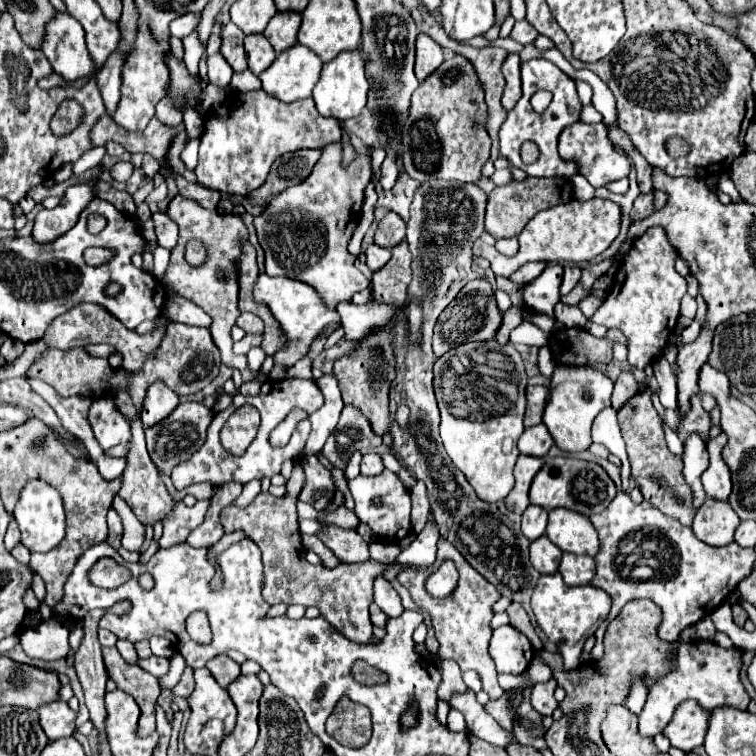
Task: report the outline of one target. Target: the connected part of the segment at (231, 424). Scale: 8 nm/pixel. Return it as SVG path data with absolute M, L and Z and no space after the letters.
M253 406L237 408L221 430L221 444L231 454L243 454L259 428L259 412Z

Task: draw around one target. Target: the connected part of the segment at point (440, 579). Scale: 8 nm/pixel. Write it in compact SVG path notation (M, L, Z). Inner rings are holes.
M446 560L430 575L425 587L431 596L445 598L449 592L453 592L453 588L456 588L458 579L459 574L454 562Z

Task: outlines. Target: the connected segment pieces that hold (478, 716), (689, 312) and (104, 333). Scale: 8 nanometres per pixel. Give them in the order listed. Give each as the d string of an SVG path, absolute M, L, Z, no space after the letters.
M465 690L463 694L453 694L449 704L451 704L451 708L459 710L465 716L467 728L471 730L473 736L477 736L477 738L481 738L485 742L491 742L495 746L503 746L503 748L517 742L513 732L503 730L495 722L495 718L485 712L485 708L475 700L475 692Z
M685 294L683 300L681 300L681 314L687 316L687 318L695 318L695 312L697 312L695 298L691 298L689 294Z
M79 304L79 306L71 308L67 314L61 314L59 318L55 318L55 322L51 322L51 326L47 328L47 334L43 336L43 342L49 348L59 348L59 350L69 350L69 348L90 344L111 344L111 346L115 346L123 354L121 368L137 372L141 368L141 364L145 362L147 354L159 344L161 338L163 338L163 328L157 334L139 336L133 330L127 330L117 318L111 318L111 314L107 314L107 310L103 310L103 306Z

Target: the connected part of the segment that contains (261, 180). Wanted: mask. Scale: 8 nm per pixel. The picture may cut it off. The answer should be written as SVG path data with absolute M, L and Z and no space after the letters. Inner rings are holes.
M263 90L245 92L245 94L233 92L223 102L221 110L213 112L205 122L205 130L201 134L199 164L195 168L195 174L197 174L197 180L207 188L217 188L223 194L245 198L265 184L271 164L281 154L293 152L293 150L299 150L299 148L319 148L321 150L327 144L339 142L339 140L341 140L341 130L339 130L337 120L335 118L323 118L315 108L313 98L287 104L287 102L279 102L279 98L267 96Z

